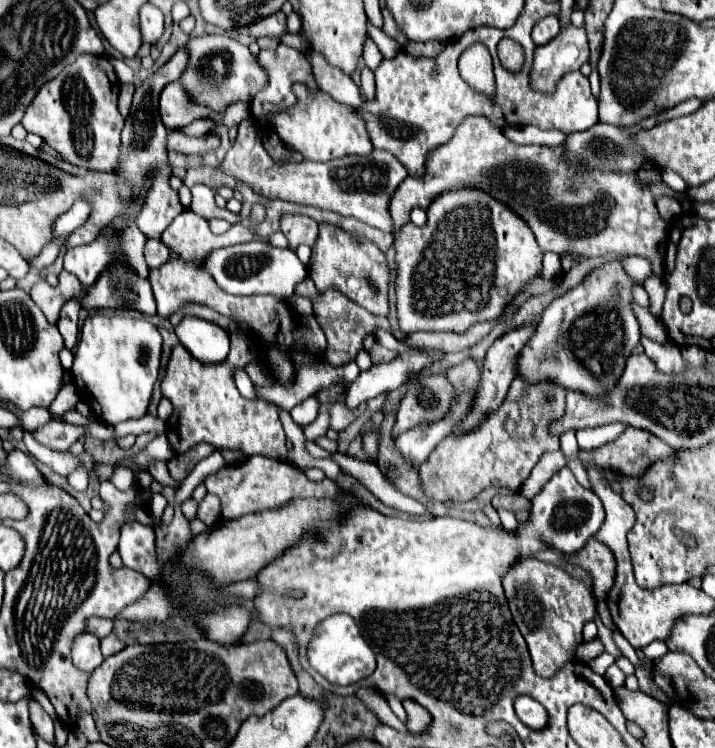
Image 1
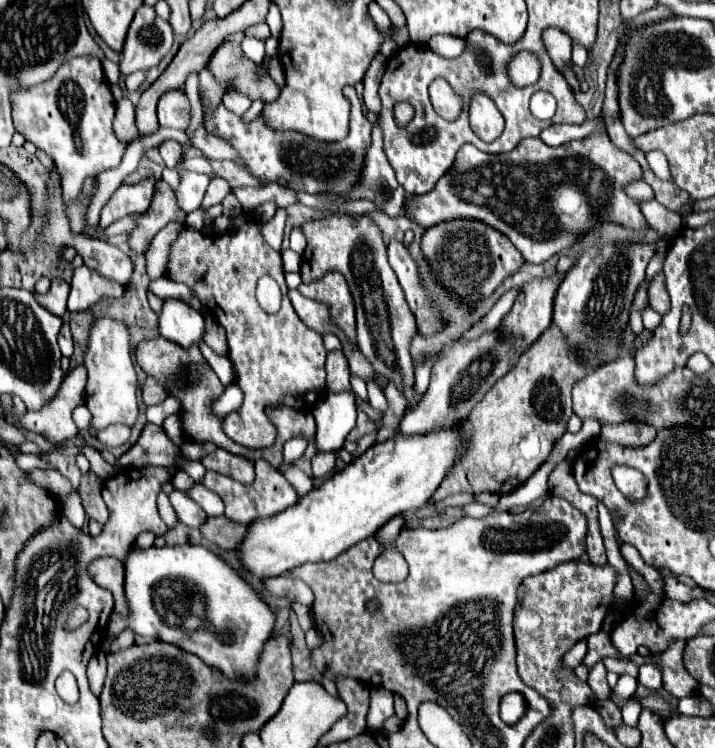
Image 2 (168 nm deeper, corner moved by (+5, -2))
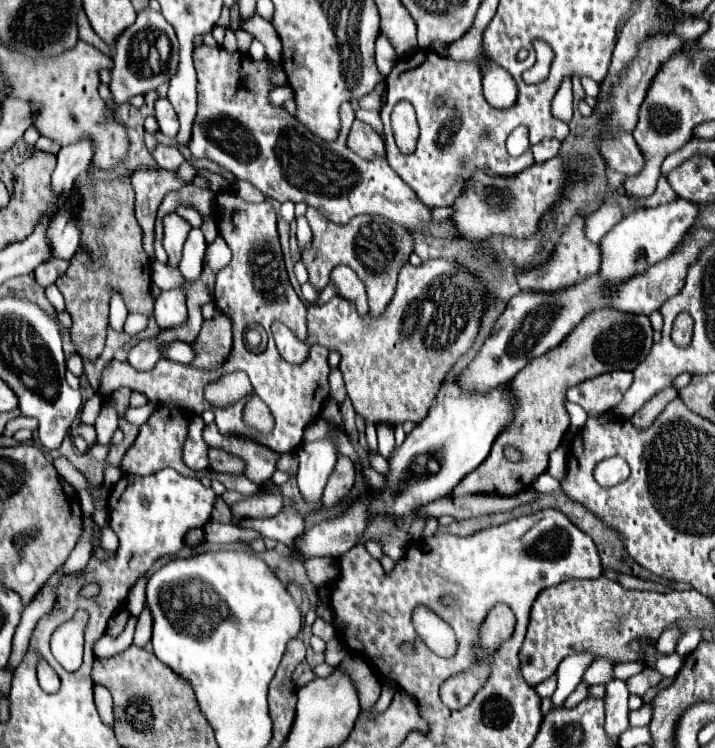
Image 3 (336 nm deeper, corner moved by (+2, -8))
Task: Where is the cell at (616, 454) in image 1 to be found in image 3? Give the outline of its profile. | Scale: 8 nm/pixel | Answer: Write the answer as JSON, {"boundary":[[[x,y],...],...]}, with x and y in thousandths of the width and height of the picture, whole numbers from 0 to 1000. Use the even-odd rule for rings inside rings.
{"boundary":[[[944,517],[927,520],[927,523],[919,525],[913,533],[908,533],[908,536],[880,560],[880,566],[883,566],[885,571],[891,571],[891,574],[905,574],[905,571],[916,563],[916,557],[922,555],[922,549],[927,549],[930,541],[933,541],[938,533],[944,533],[944,531],[947,531],[947,520],[944,520]]]}

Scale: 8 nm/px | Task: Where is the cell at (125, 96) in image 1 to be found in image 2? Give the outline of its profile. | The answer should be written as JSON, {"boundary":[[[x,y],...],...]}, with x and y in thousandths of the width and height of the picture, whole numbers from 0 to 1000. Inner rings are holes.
{"boundary":[[[179,130],[162,138],[162,159],[159,159],[159,178],[173,191],[182,194],[193,186],[190,164],[187,164],[187,140]]]}

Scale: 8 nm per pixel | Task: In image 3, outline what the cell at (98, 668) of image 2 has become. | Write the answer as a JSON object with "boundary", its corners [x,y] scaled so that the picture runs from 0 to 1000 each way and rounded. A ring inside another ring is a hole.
{"boundary":[[[133,913],[130,929],[133,929],[133,945],[136,945],[141,961],[147,961],[150,969],[158,969],[158,934],[155,934],[152,921],[147,916]]]}

